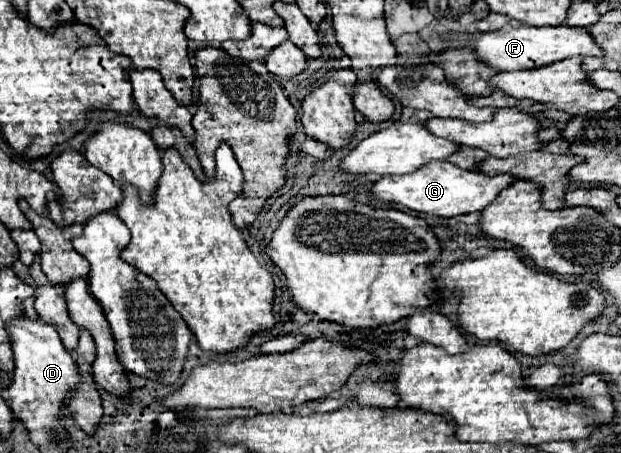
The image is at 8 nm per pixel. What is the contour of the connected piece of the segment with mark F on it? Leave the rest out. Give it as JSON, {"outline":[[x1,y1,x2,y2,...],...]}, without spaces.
{"outline":[[562,24,558,28,534,28,534,26,520,26,520,28,512,28,506,26,498,32,486,32,480,34,480,38,474,38,472,34,448,34,450,38,458,38,458,36,468,36,468,44,476,46,476,56,478,60,490,64,492,68,498,70,530,70,530,68,540,68,540,64,554,64,558,60,564,58,572,58,572,56,604,56,602,48,594,42,592,34,588,32,588,28,574,28,568,24]]}

